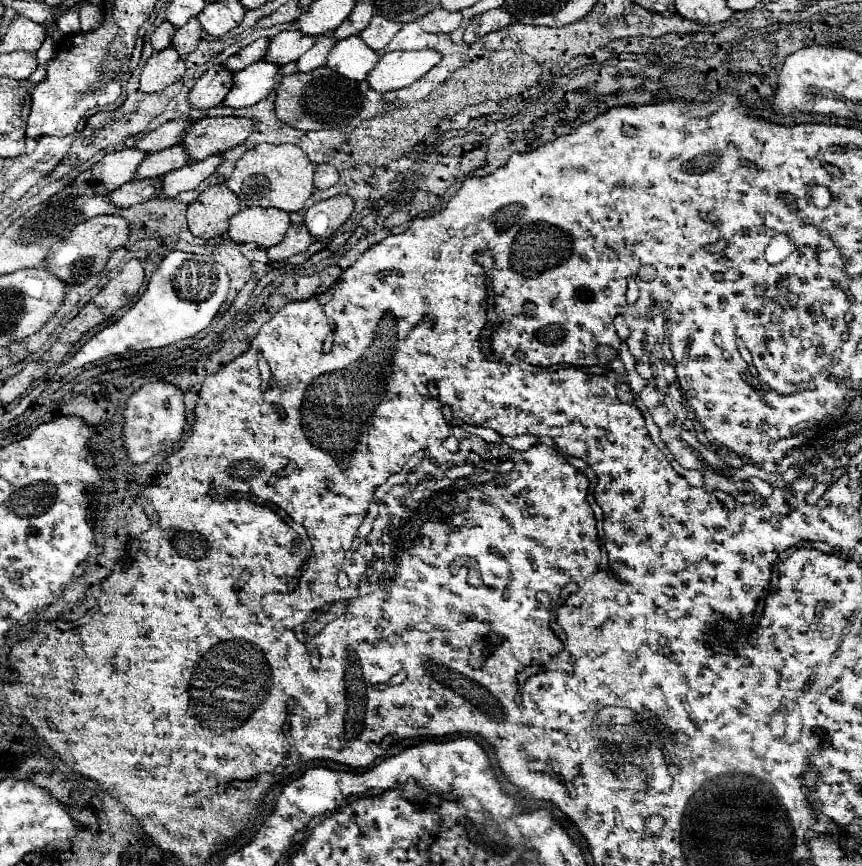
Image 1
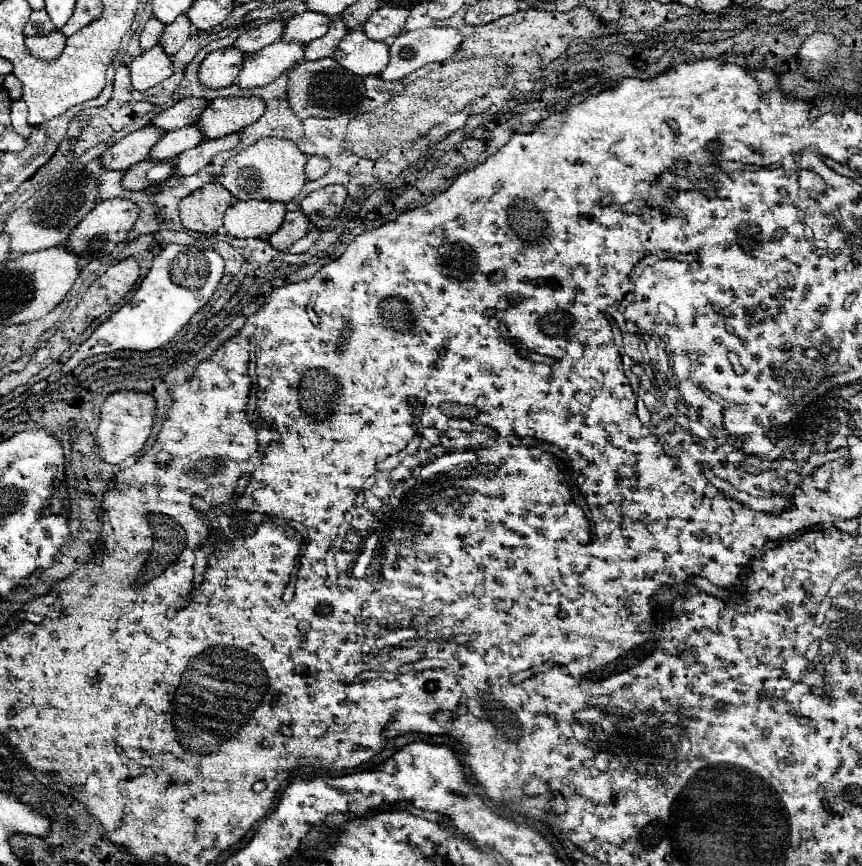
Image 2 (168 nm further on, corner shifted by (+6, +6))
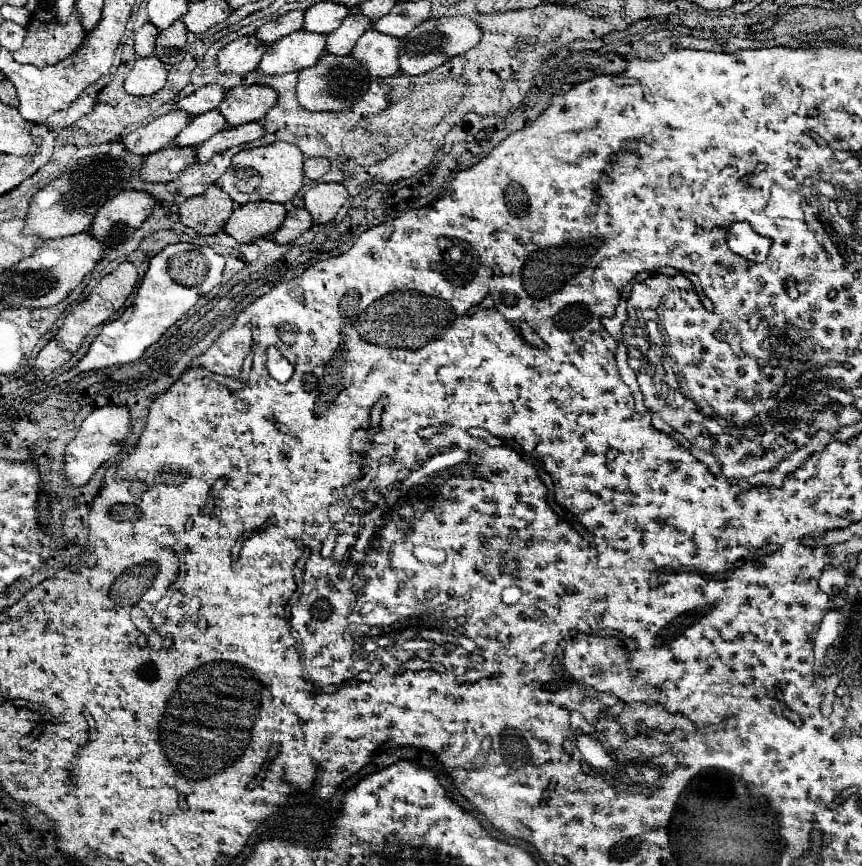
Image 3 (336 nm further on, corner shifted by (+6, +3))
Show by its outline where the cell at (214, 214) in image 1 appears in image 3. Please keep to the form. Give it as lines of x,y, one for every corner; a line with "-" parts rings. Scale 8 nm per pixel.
212,184
200,196
192,196
180,204
180,220
198,234
218,234
234,210
230,196

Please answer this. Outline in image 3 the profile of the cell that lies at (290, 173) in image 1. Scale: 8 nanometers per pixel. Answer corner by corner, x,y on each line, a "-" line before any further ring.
274,142
260,148
244,148
234,158
226,174
216,182
236,204
246,204
252,200
266,200
286,204
302,188
304,154
286,142

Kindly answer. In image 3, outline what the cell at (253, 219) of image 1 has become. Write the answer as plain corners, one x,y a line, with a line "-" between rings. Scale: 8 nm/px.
248,202
238,206
228,218
224,232
234,240
246,244
250,240
274,234
278,226
282,226
286,210
282,204
272,202

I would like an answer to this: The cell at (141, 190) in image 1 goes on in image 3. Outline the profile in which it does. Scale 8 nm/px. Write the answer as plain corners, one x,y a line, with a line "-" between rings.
166,146
144,158
140,180
142,182
170,182
196,160
196,148

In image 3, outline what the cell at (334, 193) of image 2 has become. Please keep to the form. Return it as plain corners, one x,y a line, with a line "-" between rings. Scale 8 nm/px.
314,184
304,194
304,204
314,224
328,224
334,220
336,212
342,208
346,198
348,192
342,184

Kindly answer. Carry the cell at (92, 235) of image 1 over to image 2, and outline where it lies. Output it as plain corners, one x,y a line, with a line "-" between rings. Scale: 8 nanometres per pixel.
106,199
102,203
98,203
98,207
94,207
94,211
90,211
86,215
86,219
82,219
82,223
78,223
78,227
70,233
70,239
66,241
68,249
74,251
80,259
80,265
88,265
92,261
100,261
106,255
110,255
118,243
122,243
130,229
134,227
134,221
138,219
138,205
130,199

